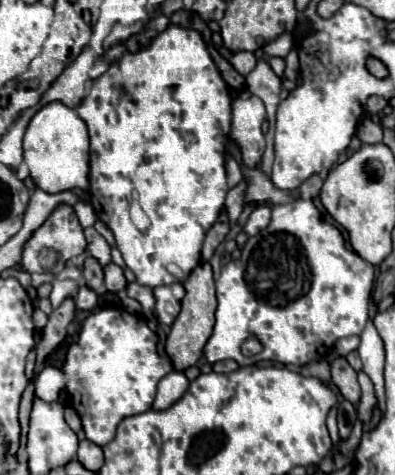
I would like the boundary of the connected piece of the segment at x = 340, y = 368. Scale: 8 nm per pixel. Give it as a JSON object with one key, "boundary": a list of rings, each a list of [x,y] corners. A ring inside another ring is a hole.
{"boundary":[[[338,356],[336,360],[332,360],[330,364],[332,368],[332,382],[338,386],[340,394],[352,402],[354,406],[360,402],[361,389],[357,380],[357,372],[352,370],[352,366],[344,356]]]}

